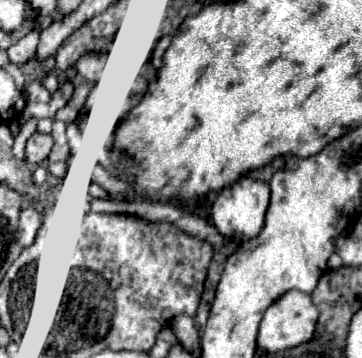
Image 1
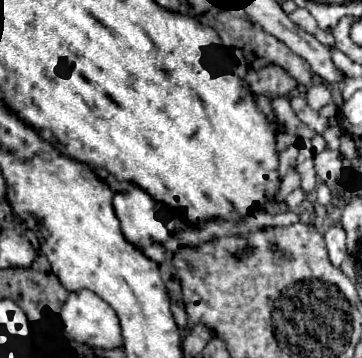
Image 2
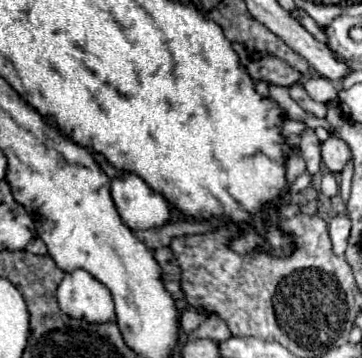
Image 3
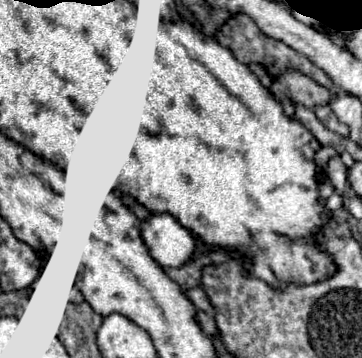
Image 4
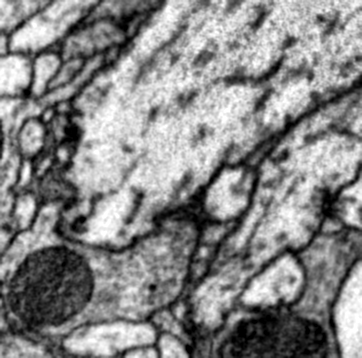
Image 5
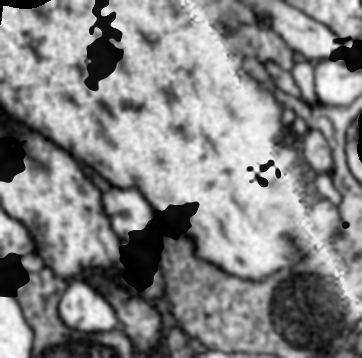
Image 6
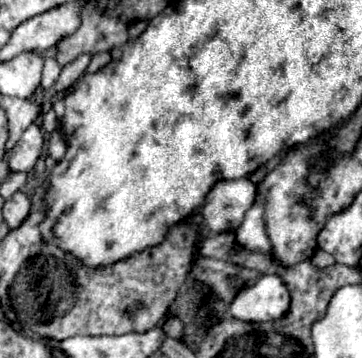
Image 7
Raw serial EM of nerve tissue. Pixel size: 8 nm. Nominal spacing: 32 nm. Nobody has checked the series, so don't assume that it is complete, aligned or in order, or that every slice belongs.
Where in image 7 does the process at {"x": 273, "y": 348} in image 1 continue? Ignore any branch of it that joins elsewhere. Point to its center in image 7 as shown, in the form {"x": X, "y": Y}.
{"x": 267, "y": 300}

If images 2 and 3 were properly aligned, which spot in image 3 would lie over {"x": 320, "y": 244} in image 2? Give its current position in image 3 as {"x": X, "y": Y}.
{"x": 322, "y": 234}

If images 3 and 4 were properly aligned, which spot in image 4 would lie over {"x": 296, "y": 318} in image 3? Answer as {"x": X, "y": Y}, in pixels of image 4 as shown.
{"x": 334, "y": 341}

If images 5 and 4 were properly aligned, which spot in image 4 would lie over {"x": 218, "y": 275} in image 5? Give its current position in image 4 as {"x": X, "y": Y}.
{"x": 180, "y": 325}

